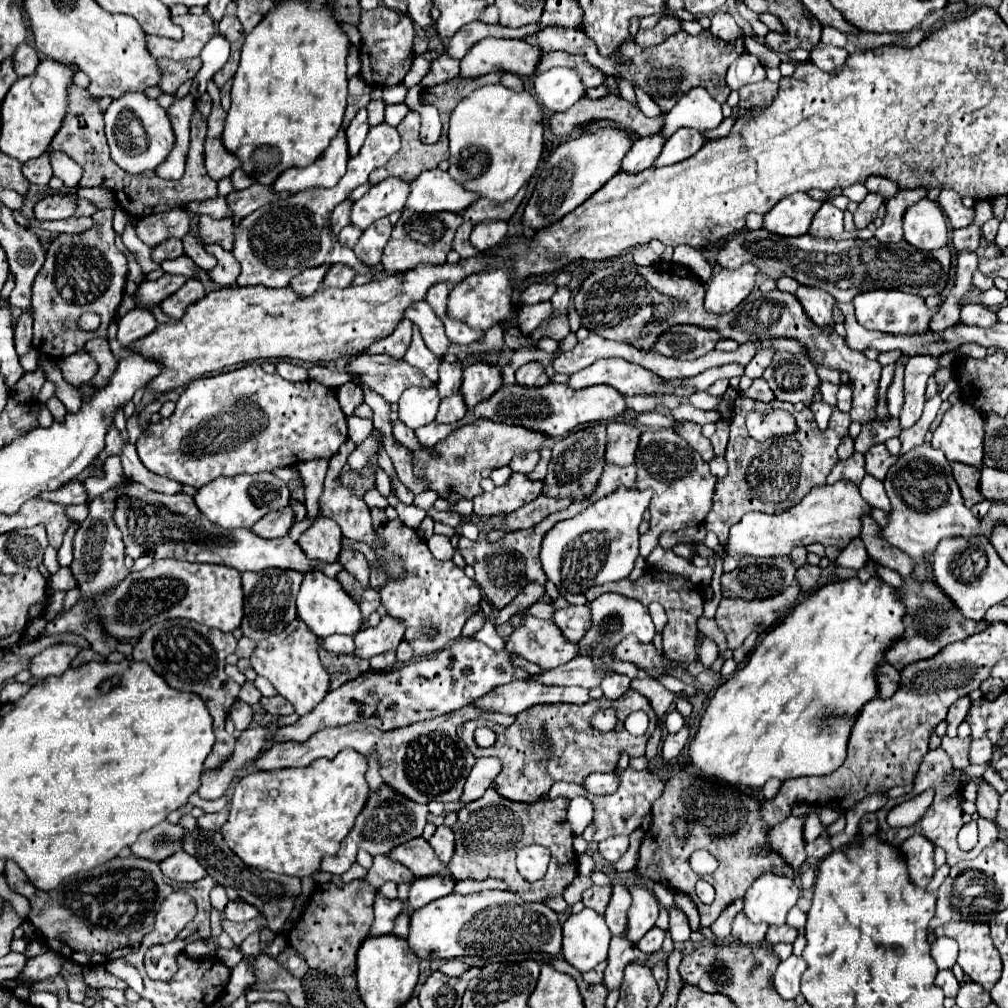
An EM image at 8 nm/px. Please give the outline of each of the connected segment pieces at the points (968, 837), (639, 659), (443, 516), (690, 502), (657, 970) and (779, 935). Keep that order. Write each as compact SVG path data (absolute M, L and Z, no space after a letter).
M970 821L970 823L966 823L966 825L960 829L960 833L958 833L958 845L960 845L964 851L968 851L968 849L972 849L972 847L976 845L976 839L978 839L976 821Z
M626 637L618 647L612 649L612 655L620 661L630 661L636 663L640 669L646 669L650 673L650 677L658 677L662 673L666 673L664 667L664 657L656 653L656 647L652 643L644 645L640 643L636 637Z
M431 507L426 511L428 515L430 515L433 520L442 522L450 527L455 528L458 526L462 520L462 515L454 512L454 511L437 511L434 507Z
M656 429L656 431L644 431L638 441L636 451L636 489L652 489L654 497L650 501L650 529L639 538L639 555L646 561L652 549L658 546L658 540L662 531L676 532L688 525L702 525L704 517L708 515L712 507L712 495L716 477L710 475L708 463L688 447L684 439L676 435L676 431L670 429Z
M658 963L658 965L654 965L652 973L654 973L654 979L656 979L656 983L658 983L658 989L660 989L660 991L664 991L664 989L666 989L666 981L668 981L666 963Z
M780 925L780 927L770 927L766 933L766 943L768 945L776 945L776 943L794 943L798 937L798 931L794 927L788 925Z

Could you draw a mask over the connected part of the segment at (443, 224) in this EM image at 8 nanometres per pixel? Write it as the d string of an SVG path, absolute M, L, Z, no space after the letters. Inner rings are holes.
M402 211L402 217L392 229L390 241L384 247L384 255L382 255L384 269L390 273L402 273L402 271L410 271L420 263L432 263L432 265L446 263L446 255L452 251L452 239L460 223L462 217L450 211L442 211L442 213Z

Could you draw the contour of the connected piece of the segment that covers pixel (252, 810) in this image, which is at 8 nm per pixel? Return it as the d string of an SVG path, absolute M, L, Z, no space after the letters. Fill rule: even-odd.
M344 749L332 761L318 759L304 769L254 771L236 783L230 801L230 819L220 833L232 851L258 851L258 865L266 865L264 861L268 861L268 867L274 867L278 857L288 857L286 861L296 865L294 873L306 877L320 869L324 855L336 855L340 841L352 829L368 797L364 775L366 757L354 749ZM276 791L278 797L270 797ZM290 851L296 851L296 861L290 859Z

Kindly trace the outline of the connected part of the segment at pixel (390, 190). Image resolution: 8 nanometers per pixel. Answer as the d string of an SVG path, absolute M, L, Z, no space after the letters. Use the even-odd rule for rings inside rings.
M388 177L380 181L378 185L370 187L370 191L362 199L354 201L350 213L350 225L366 229L374 221L388 217L394 211L402 211L408 193L410 193L408 183L398 177Z

